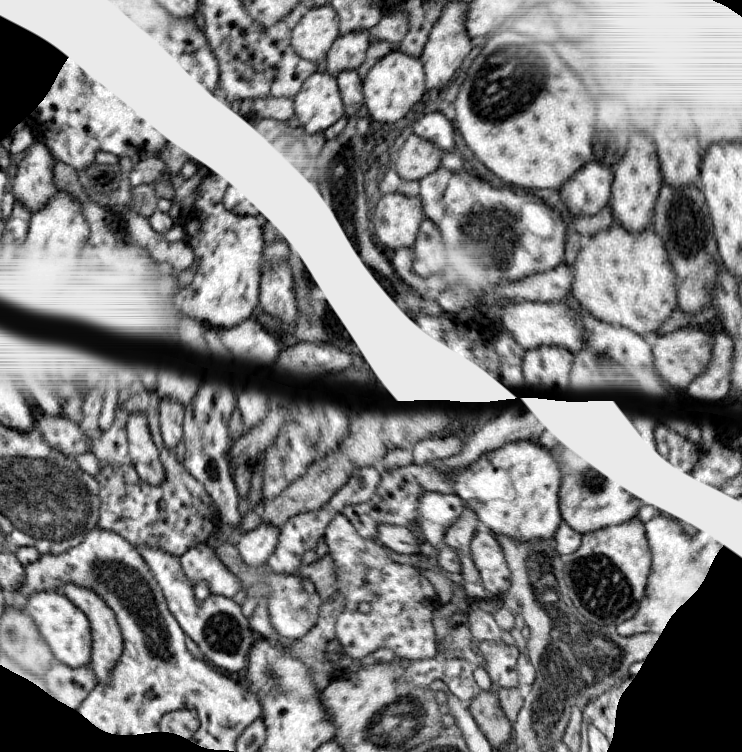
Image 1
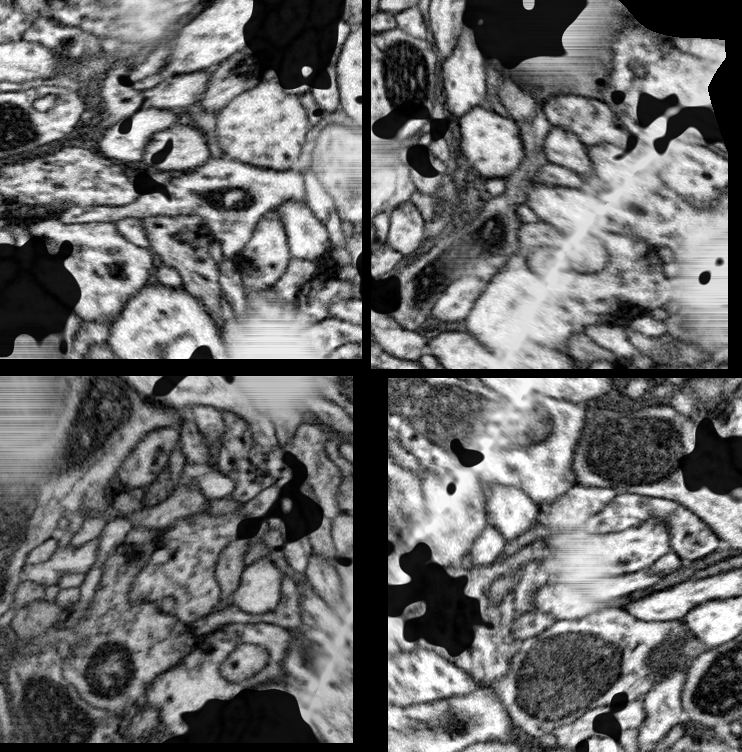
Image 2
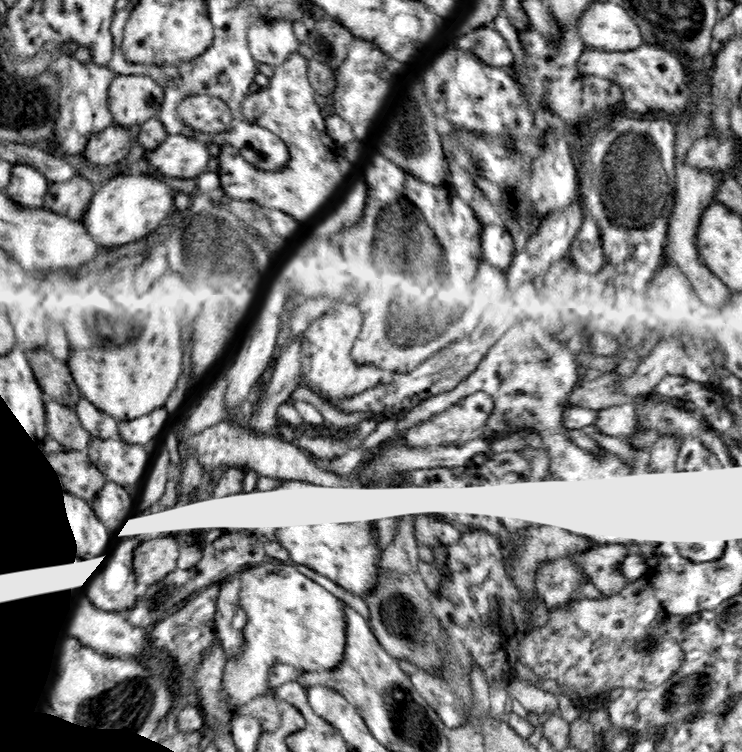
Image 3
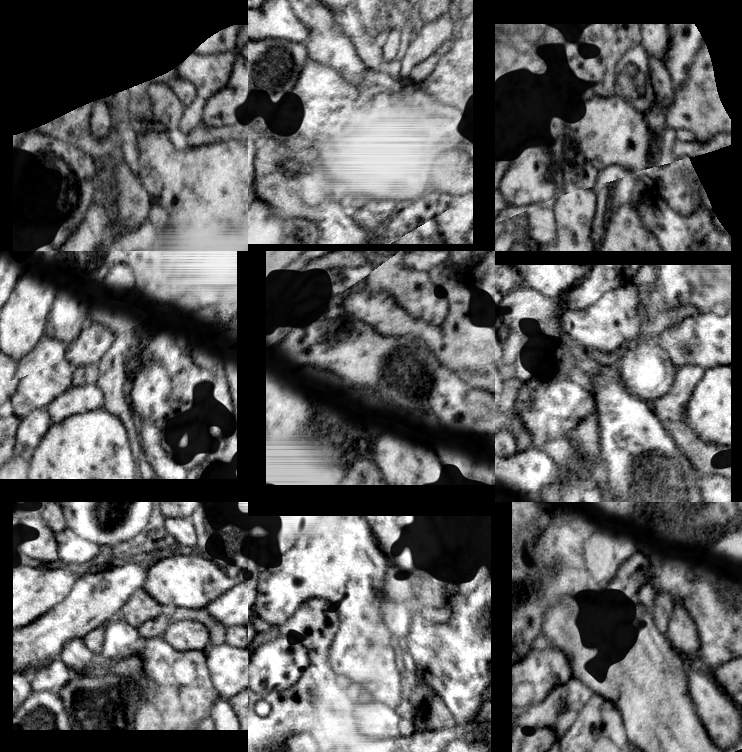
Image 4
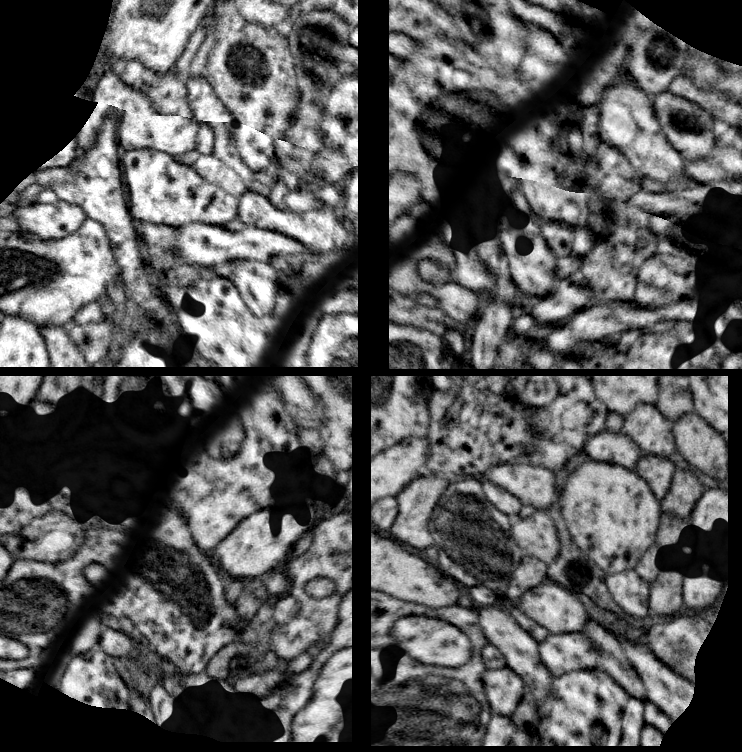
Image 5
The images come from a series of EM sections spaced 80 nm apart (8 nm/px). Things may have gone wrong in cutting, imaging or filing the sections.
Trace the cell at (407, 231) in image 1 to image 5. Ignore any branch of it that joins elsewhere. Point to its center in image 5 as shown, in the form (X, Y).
(534, 487)

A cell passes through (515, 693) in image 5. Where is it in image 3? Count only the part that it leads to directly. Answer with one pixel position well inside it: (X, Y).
(131, 99)

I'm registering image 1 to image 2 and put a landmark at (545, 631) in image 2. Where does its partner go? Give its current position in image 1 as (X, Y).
(86, 473)

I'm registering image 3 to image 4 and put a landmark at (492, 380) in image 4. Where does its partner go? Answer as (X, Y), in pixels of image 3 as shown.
(528, 329)

